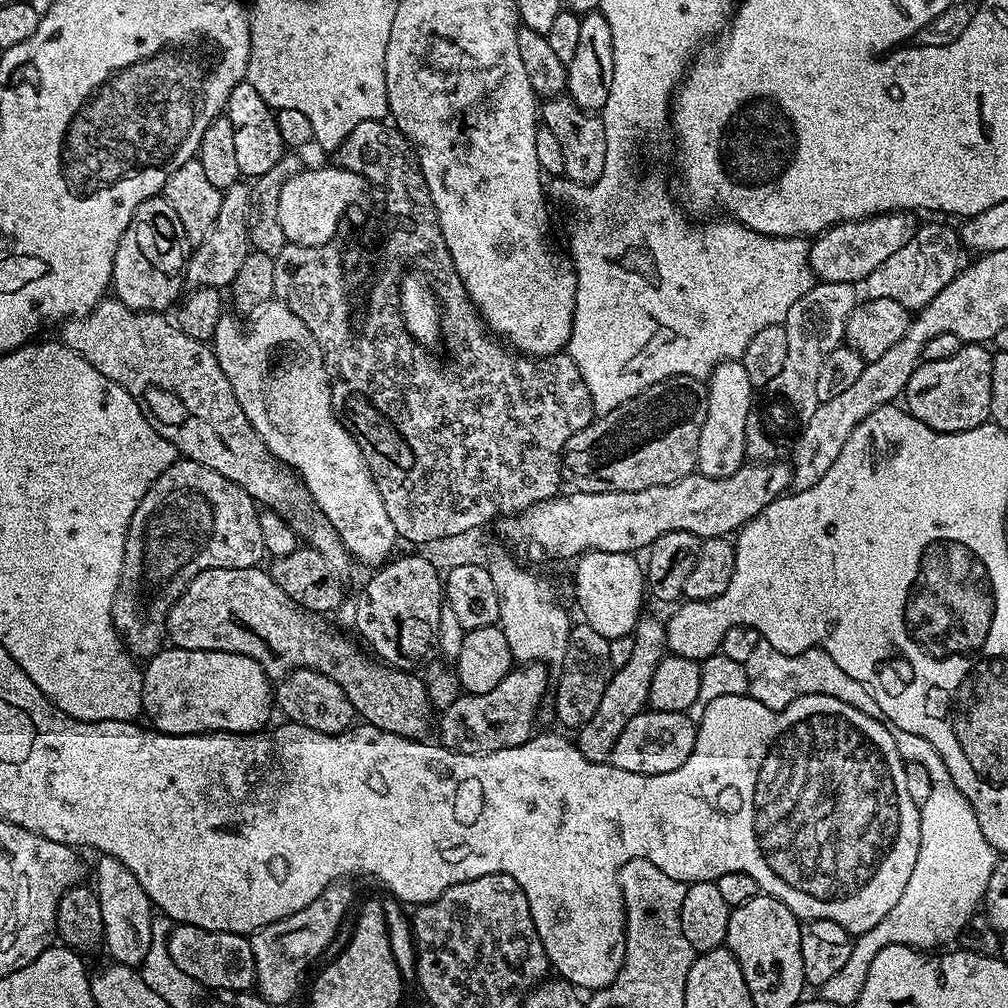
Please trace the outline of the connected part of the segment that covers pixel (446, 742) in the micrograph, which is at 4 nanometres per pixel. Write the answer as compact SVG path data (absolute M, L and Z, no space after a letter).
M539 664L516 666L494 690L487 694L469 696L461 694L447 708L439 713L439 743L444 747L462 752L472 752L476 756L483 752L497 752L524 744L533 735L532 722L548 684L548 676Z

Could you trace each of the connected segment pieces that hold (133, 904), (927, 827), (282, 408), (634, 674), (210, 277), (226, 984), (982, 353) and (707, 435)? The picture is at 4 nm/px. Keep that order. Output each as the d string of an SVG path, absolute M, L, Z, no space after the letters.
M101 855L96 864L94 891L101 904L102 926L104 927L103 947L108 947L111 959L127 968L139 969L154 939L152 933L152 912L154 905L146 890L126 870L126 866L113 856Z
M891 727L891 732L895 746L898 747L899 756L910 762L921 763L930 777L930 793L926 797L926 802L919 805L920 845L918 846L918 858L914 862L914 870L910 870L910 882L906 882L906 890L902 890L902 898L898 898L898 902L890 910L890 914L886 914L886 918L882 918L882 922L878 922L878 926L874 926L874 930L866 930L860 936L855 937L852 953L849 960L842 966L842 970L838 970L838 974L834 974L834 978L830 978L830 982L819 985L819 999L834 1002L837 1006L855 1005L861 990L866 986L866 978L870 974L870 966L874 962L874 958L886 946L901 944L917 950L936 950L941 946L951 945L948 943L967 926L968 919L975 912L977 915L984 899L990 874L998 859L996 849L986 842L982 828L978 826L978 820L970 802L964 797L962 790L958 790L958 786L954 786L954 778L950 778L949 771L946 770L941 755L934 750L934 746L930 746L930 742L927 742L926 738L907 733L906 730L897 727Z
M283 299L266 301L251 316L252 321L245 328L231 314L221 316L210 341L210 347L234 390L234 398L238 398L238 406L242 406L246 418L250 418L250 426L254 426L272 455L308 487L312 503L322 510L330 526L334 526L349 557L356 559L357 556L362 563L371 566L383 565L393 555L392 547L398 544L394 522L390 522L390 514L386 514L386 506L364 464L356 439L332 410L332 388L328 384L324 355L318 342L310 330L306 330L302 318L289 310Z
M647 618L638 620L634 631L634 654L630 654L630 662L626 662L626 666L613 671L594 716L575 733L576 748L590 762L603 764L611 761L614 742L618 742L618 734L622 734L626 722L639 712L645 711L650 690L650 678L654 674L661 656L666 652L661 628L662 624L656 620L647 620Z
M237 182L223 189L222 206L218 206L218 218L200 244L191 249L186 280L193 289L218 288L227 289L234 282L242 262L246 262L250 251L248 243L248 211L250 210L251 187L247 183Z
M176 924L173 932L166 936L168 953L191 980L208 988L225 988L231 994L247 992L255 985L256 967L252 957L252 942L247 935L239 932L215 932L202 930L198 926Z
M965 343L954 358L917 364L902 393L907 412L936 432L974 430L974 426L989 423L992 352L986 349L984 344Z
M739 359L724 360L718 364L711 376L707 377L708 413L706 422L702 422L702 434L698 438L698 472L702 476L723 476L726 468L724 463L728 460L728 448L739 449L742 444L744 427L746 426L746 414L753 411L752 395L754 389L750 378L746 378L746 366Z

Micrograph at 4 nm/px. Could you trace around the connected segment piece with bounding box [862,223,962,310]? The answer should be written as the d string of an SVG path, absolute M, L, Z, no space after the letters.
M921 223L915 229L912 240L906 242L898 254L890 254L878 270L863 280L863 287L868 287L867 295L871 298L890 298L909 310L925 308L957 274L962 253L957 240L957 233L953 229L951 232L944 224Z

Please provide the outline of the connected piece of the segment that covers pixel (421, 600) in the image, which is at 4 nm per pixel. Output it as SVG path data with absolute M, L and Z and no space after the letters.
M424 556L396 559L377 567L361 590L356 600L356 628L383 663L412 670L415 664L423 665L429 659L428 651L440 634L440 610L445 603L442 572Z

